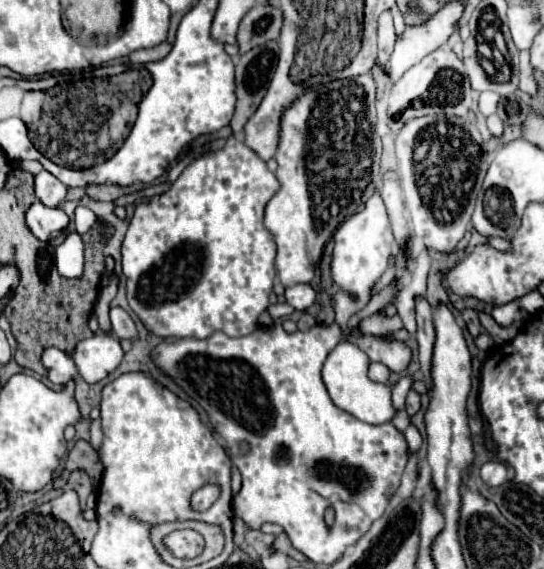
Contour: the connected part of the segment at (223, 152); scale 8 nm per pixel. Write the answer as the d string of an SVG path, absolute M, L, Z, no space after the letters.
M228 137L226 145L222 149L206 151L198 159L194 159L182 171L182 175L172 183L172 187L164 195L160 195L160 199L154 203L154 207L152 207L152 201L136 205L126 239L122 243L122 271L128 279L126 281L128 303L134 309L134 313L142 319L144 327L150 333L156 333L160 337L176 337L176 339L186 339L186 337L206 339L216 331L222 331L228 337L242 337L242 335L252 333L258 327L260 313L270 305L268 299L270 299L274 277L276 277L276 269L272 269L274 257L276 257L276 245L272 245L272 237L268 237L268 231L264 229L264 223L262 223L264 205L270 201L272 193L276 193L276 175L266 169L266 163L260 161L260 157L256 157L256 153L252 153L252 149L248 149L244 145L244 141L240 141L236 137Z

